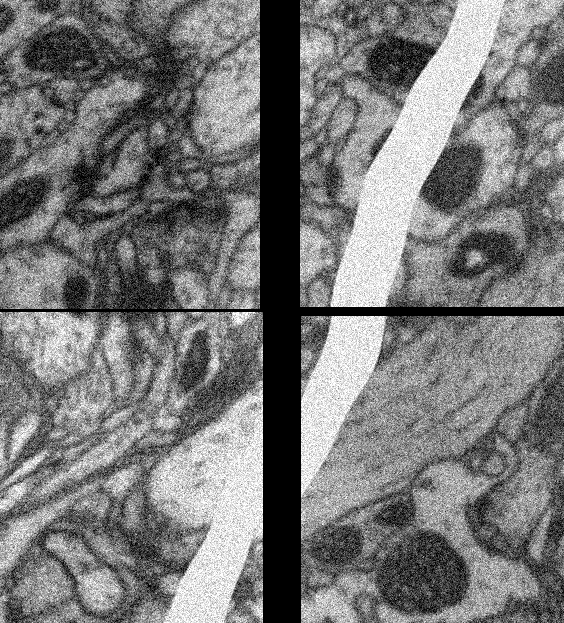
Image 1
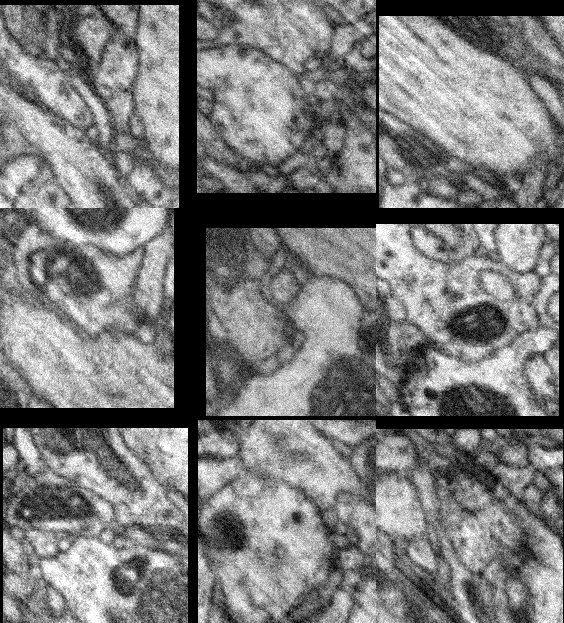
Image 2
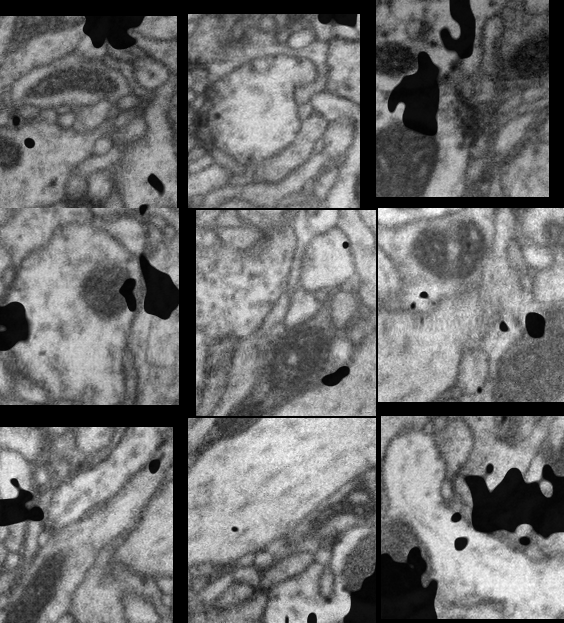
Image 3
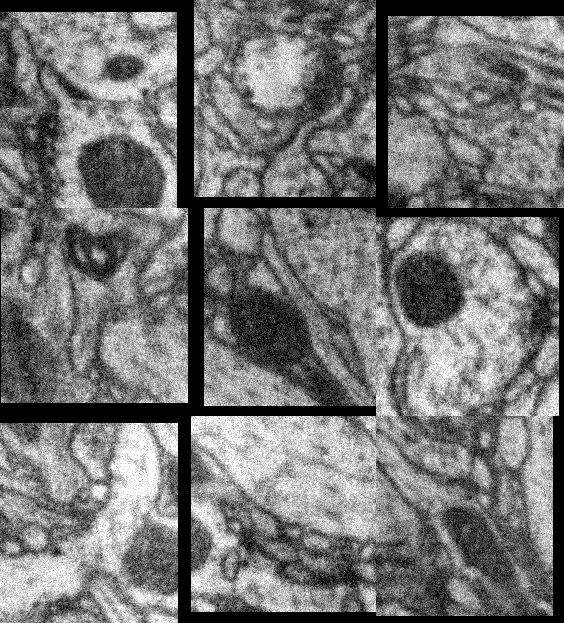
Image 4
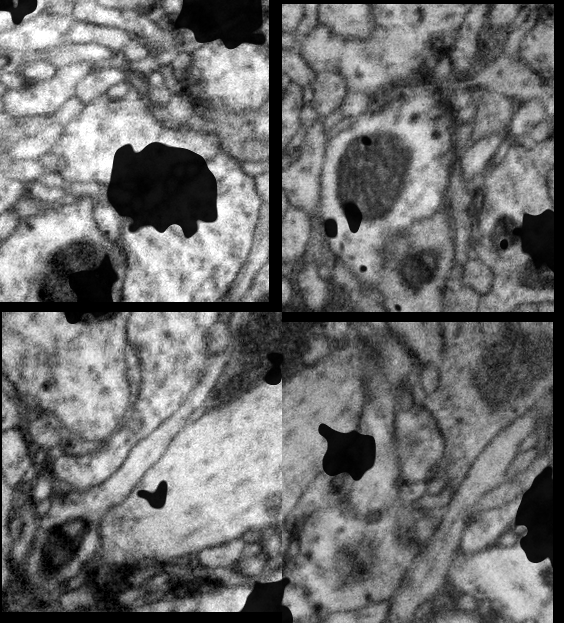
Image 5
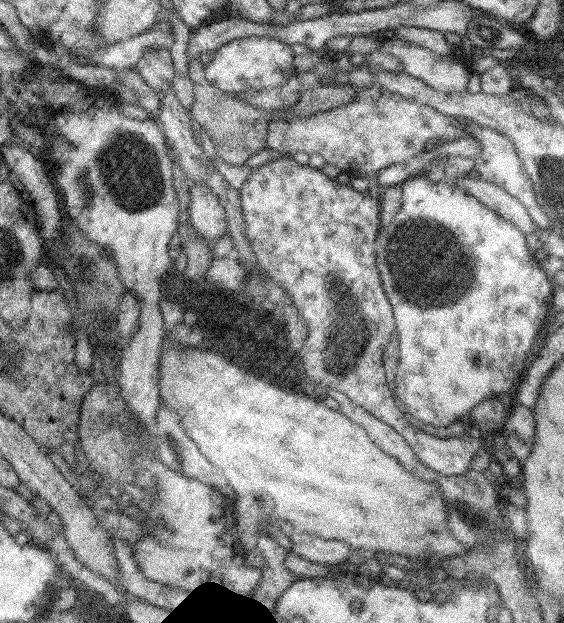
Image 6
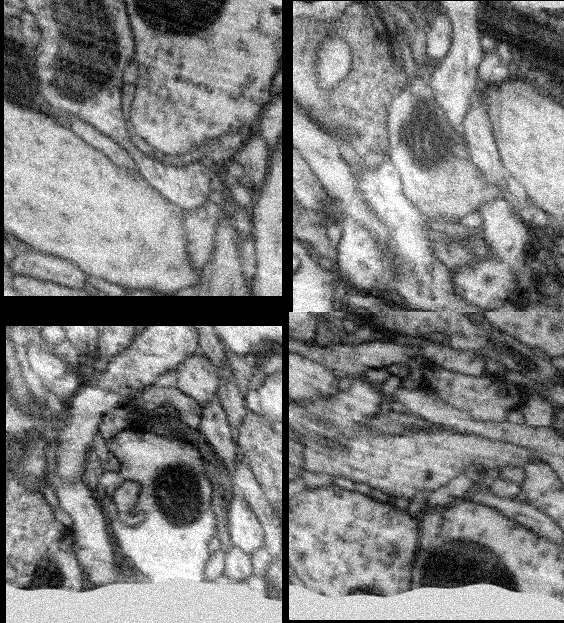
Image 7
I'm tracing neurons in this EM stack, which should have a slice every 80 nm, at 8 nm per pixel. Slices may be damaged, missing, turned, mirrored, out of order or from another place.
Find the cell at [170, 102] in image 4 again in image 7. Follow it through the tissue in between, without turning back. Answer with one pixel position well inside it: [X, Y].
[198, 378]

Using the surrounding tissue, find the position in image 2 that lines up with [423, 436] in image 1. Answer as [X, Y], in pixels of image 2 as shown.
[353, 258]

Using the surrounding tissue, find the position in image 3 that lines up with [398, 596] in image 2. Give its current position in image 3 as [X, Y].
[323, 355]

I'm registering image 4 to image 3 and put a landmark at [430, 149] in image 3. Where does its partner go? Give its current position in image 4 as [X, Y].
[87, 160]

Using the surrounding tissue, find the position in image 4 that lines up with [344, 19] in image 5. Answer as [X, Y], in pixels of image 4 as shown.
[146, 28]

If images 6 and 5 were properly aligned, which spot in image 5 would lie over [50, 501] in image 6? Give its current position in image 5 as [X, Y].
[474, 507]

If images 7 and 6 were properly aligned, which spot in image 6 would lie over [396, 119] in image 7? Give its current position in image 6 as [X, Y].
[86, 406]

